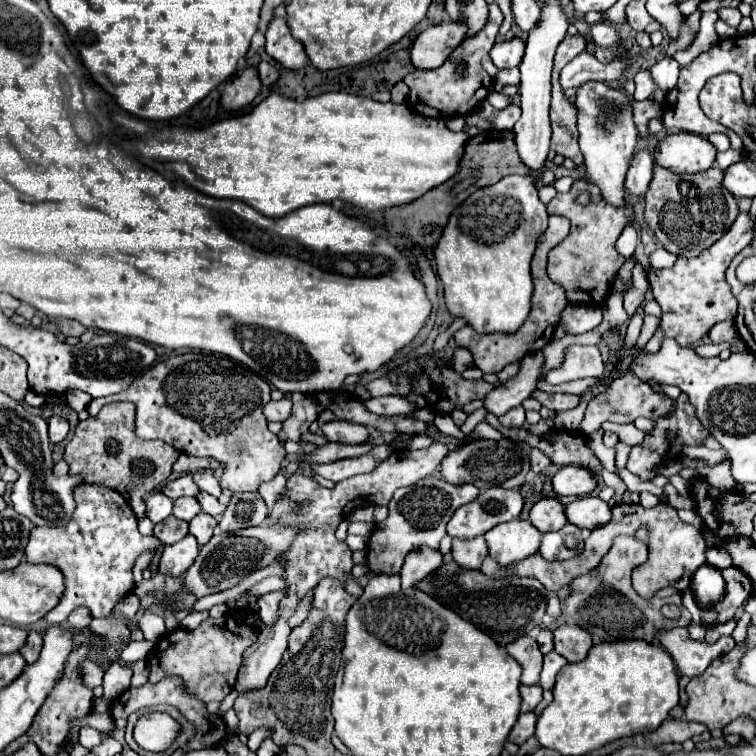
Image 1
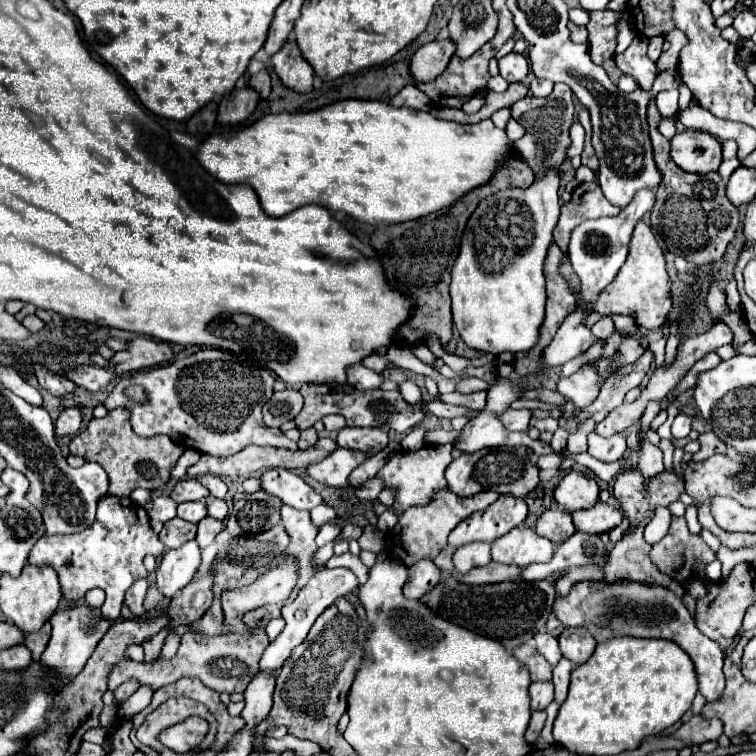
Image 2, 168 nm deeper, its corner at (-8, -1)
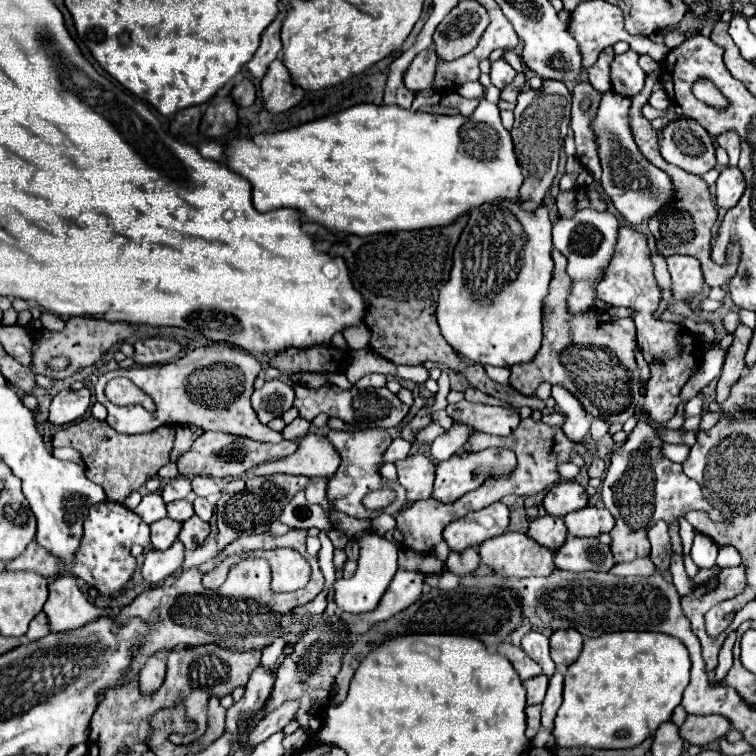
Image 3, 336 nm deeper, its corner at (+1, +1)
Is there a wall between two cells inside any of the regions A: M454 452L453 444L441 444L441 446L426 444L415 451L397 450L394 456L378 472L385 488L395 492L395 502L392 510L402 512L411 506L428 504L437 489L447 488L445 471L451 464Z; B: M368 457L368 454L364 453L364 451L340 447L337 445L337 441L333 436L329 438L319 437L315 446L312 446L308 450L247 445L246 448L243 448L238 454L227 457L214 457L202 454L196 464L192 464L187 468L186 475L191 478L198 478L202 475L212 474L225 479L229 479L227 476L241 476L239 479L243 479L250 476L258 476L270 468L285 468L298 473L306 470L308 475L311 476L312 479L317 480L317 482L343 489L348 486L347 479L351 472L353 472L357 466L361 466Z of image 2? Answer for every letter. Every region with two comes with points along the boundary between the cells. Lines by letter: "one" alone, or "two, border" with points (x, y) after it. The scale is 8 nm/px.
A: one
B: two, border (339, 447), (323, 459), (311, 463), (304, 469)

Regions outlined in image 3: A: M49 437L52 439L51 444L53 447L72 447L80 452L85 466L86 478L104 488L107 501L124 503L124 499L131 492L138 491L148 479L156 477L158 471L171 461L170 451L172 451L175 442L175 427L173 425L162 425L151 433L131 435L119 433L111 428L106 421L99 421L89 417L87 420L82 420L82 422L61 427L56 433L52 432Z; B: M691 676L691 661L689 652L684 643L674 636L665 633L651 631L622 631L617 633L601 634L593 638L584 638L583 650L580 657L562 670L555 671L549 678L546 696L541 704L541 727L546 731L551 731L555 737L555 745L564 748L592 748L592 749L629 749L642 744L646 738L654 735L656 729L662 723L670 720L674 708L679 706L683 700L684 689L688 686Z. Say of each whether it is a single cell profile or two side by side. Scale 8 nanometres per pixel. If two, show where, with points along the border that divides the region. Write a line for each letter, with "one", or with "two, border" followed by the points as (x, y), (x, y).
A: one
B: two, border (563, 671), (562, 701), (557, 710), (551, 731)

